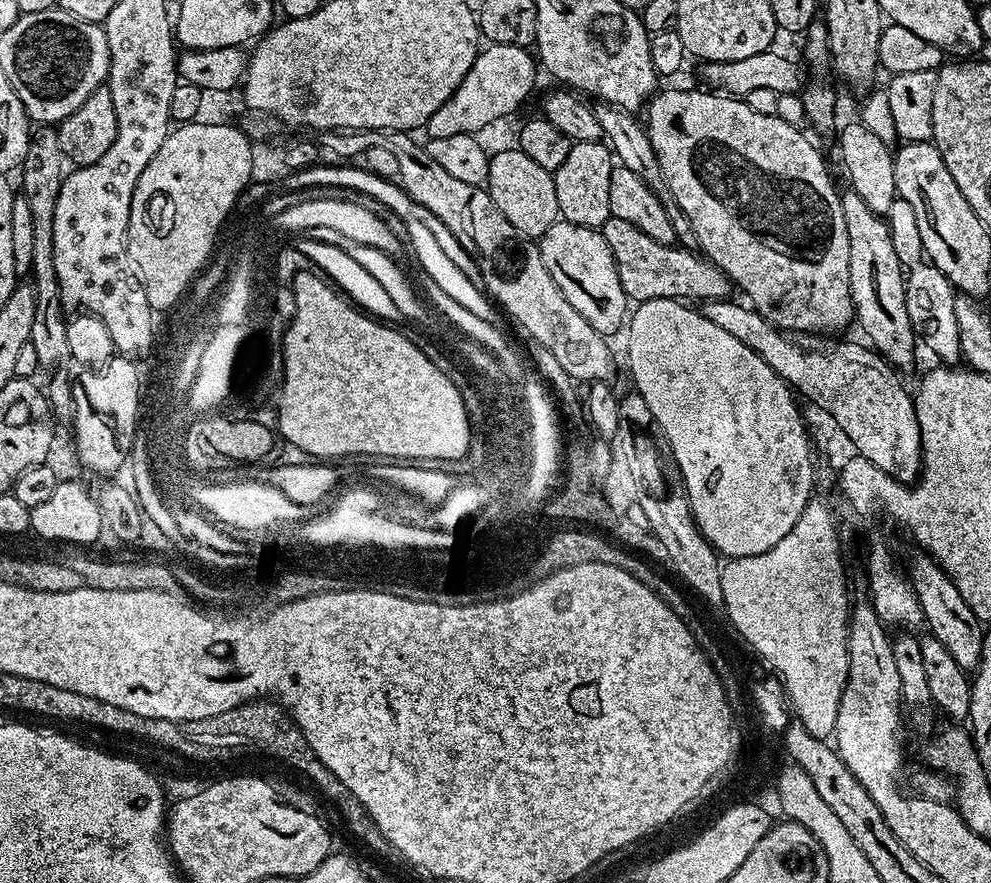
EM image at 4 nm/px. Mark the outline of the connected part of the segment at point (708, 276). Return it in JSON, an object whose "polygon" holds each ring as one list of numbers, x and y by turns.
{"polygon":[[609,216,600,231,616,260,619,281,629,301,647,303,649,300,696,298,699,302,729,299,734,285,727,275,707,257,679,245,654,241,636,226]]}

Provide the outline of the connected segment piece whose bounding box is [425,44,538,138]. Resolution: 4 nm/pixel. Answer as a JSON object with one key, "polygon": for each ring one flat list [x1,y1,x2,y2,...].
{"polygon":[[491,44,487,45,486,47,483,47,480,52,477,53,474,65,471,66,470,70,467,71,466,78,462,80,462,84,458,86,458,90,454,92,454,94,449,98,446,102,442,104,430,116,430,118,427,120,425,126,431,136,431,138,450,138,454,137,455,134,468,134,468,135,475,135,480,133,479,131,488,127,490,124,502,119,504,116,508,116,512,113,514,113,522,104,522,102,529,96,530,92,533,90,535,84,536,84,536,68,538,72,538,64,535,60,535,57,527,50,522,47,516,47,516,46,502,46,501,44]]}

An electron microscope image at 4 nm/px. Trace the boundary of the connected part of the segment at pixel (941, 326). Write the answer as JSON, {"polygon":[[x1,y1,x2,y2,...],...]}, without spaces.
{"polygon":[[897,197,886,213,886,223,891,230,891,242,894,252,905,269,906,312,911,326,921,336,927,348,948,366,957,365,961,361,960,338,958,338,958,322,954,302,957,293,952,283,937,267,929,264,922,246,918,222,915,221,914,210,904,199]]}

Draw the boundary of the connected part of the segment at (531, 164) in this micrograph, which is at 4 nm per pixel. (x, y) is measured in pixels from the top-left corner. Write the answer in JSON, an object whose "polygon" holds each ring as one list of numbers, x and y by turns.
{"polygon":[[512,146,505,152,491,153,488,161,488,178,486,190,490,198,494,198,494,206,506,214,506,222,514,226,524,236,539,238,550,230,552,224,557,223,560,216,558,194,554,190,553,173,546,171,534,158,521,152,519,147]]}

